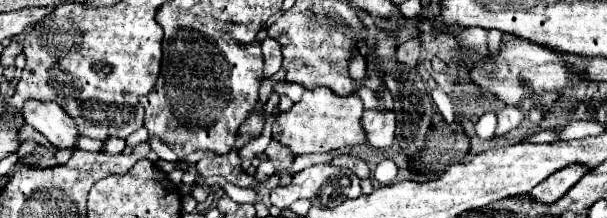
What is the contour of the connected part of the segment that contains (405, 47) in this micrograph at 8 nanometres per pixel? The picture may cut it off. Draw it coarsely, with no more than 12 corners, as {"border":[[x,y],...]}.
{"border":[[422,35],[404,41],[398,61],[414,67],[420,57]]}

